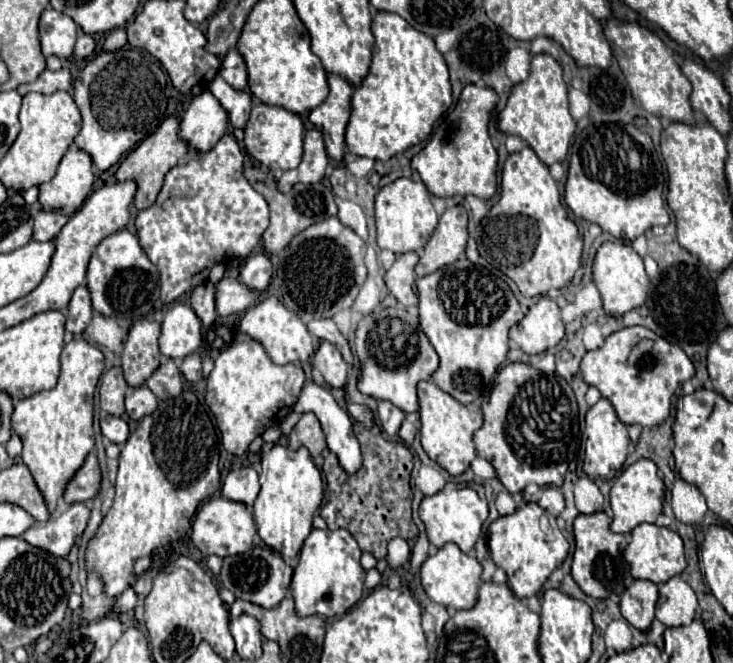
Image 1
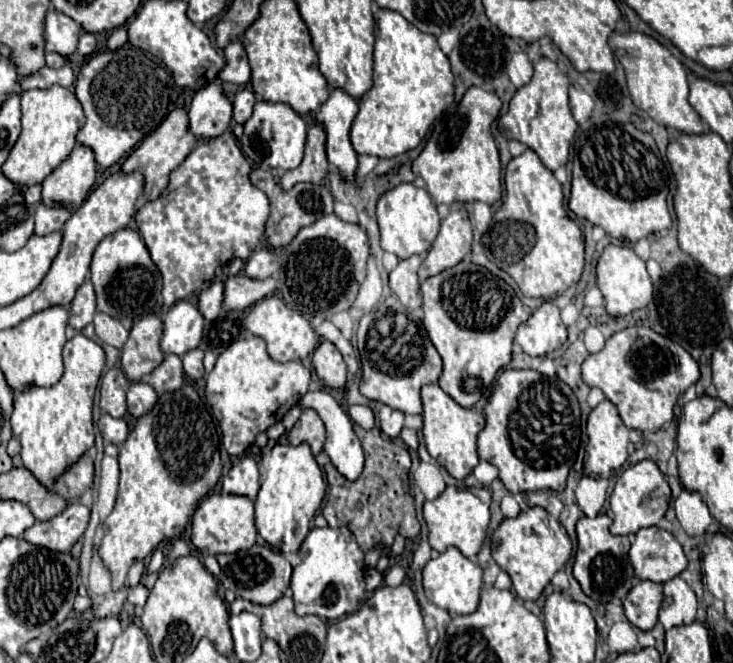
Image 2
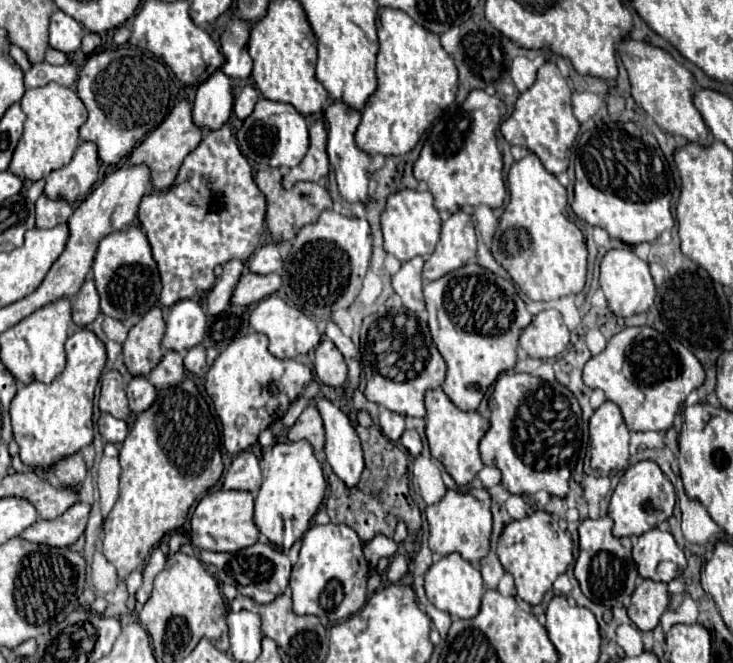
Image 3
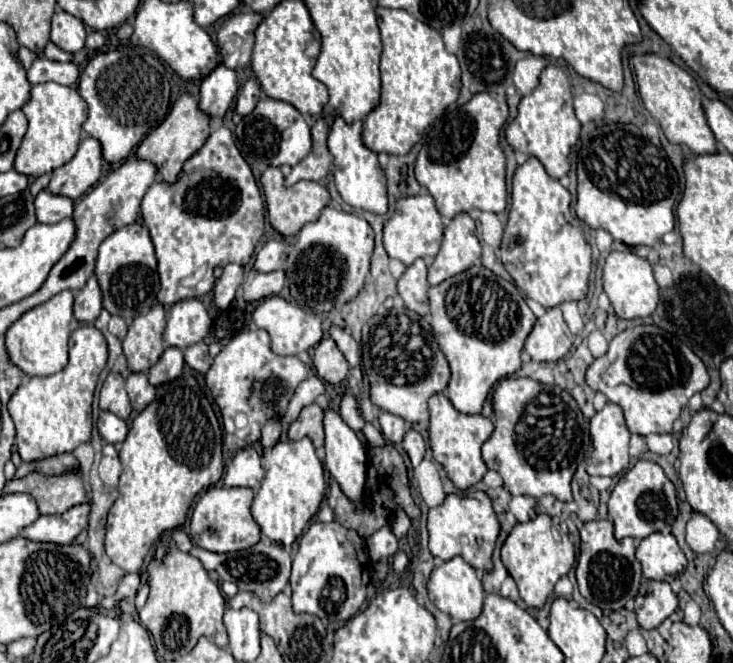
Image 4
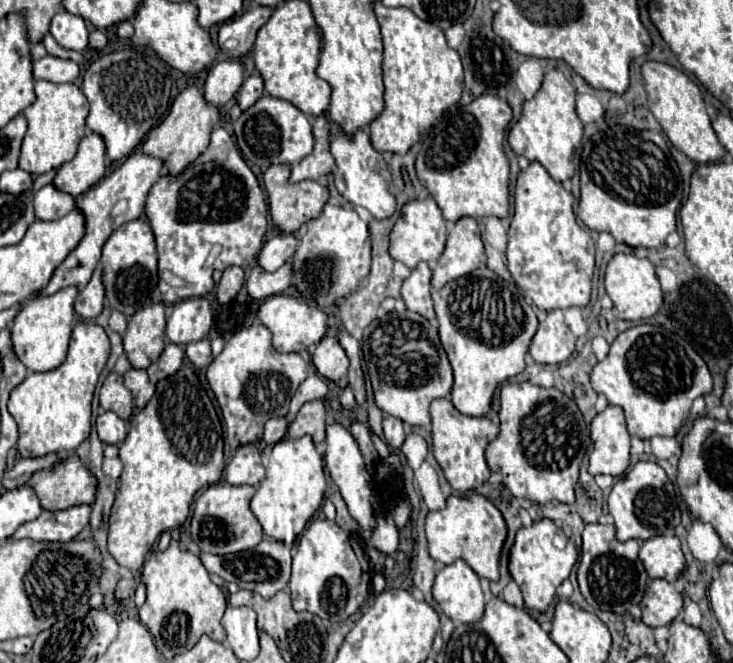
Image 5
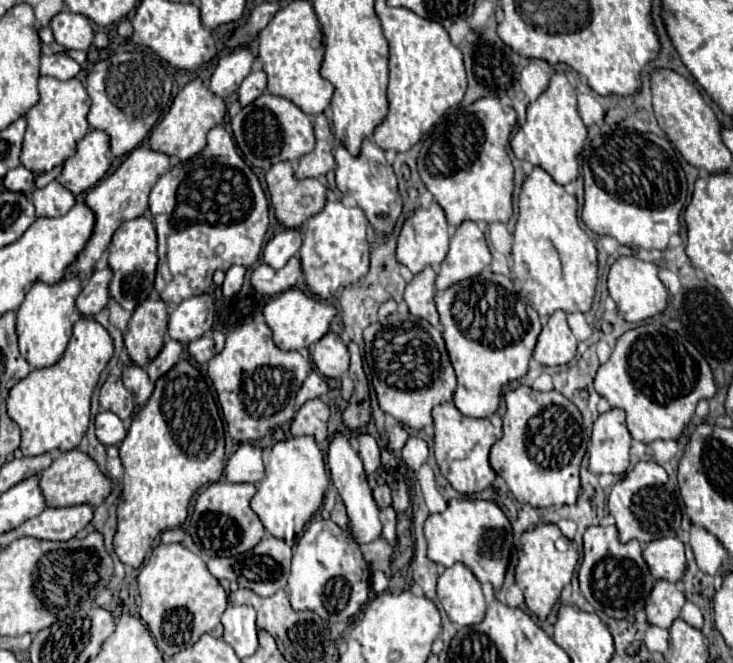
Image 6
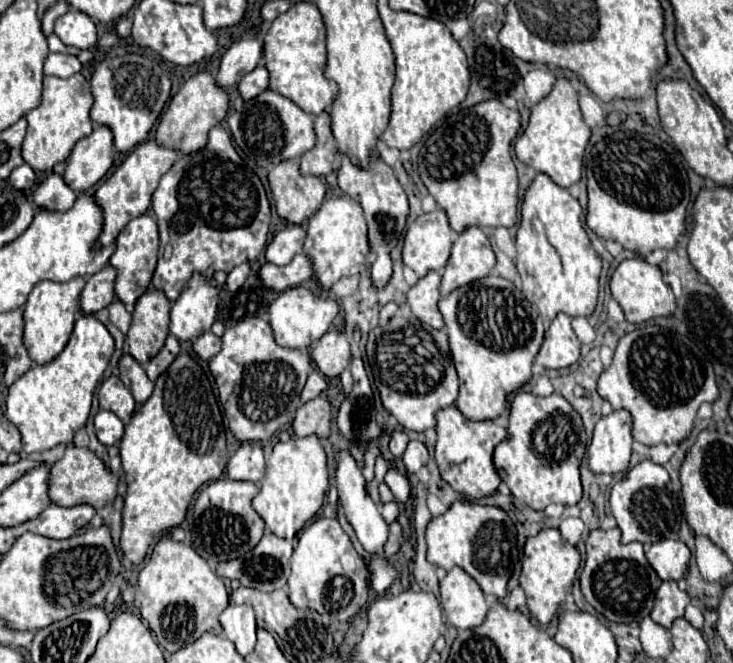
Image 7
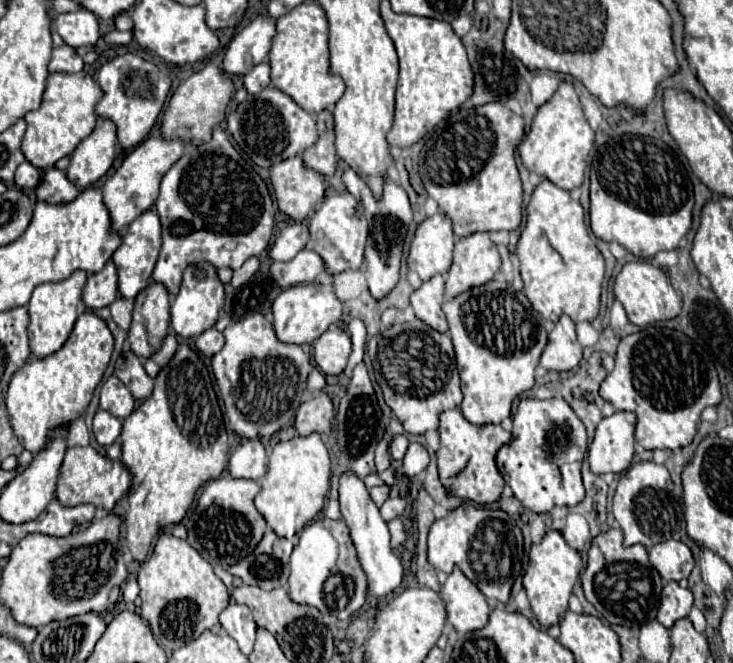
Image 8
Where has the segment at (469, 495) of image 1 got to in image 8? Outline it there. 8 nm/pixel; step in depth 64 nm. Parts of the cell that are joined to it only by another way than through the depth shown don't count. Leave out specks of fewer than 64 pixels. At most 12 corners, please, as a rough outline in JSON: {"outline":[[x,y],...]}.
{"outline":[[460,504],[434,520],[428,562],[458,566],[506,602],[522,532],[502,510]]}

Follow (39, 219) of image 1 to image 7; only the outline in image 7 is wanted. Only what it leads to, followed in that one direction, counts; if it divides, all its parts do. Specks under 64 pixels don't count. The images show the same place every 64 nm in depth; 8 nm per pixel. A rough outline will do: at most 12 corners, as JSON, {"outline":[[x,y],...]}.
{"outline":[[48,174],[34,192],[42,210],[66,212],[76,194],[62,176]]}

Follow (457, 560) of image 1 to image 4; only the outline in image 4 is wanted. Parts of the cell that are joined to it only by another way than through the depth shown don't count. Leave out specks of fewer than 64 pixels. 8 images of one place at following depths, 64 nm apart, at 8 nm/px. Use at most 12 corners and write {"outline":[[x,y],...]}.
{"outline":[[460,556],[428,578],[430,602],[452,620],[474,620],[486,592]]}

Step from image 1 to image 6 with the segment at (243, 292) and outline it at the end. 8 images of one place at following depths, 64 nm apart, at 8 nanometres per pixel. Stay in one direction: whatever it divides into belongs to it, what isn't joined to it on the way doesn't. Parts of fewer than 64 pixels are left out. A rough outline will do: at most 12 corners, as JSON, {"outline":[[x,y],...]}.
{"outline":[[294,256],[280,270],[266,264],[250,276],[254,292],[274,296],[302,276]]}

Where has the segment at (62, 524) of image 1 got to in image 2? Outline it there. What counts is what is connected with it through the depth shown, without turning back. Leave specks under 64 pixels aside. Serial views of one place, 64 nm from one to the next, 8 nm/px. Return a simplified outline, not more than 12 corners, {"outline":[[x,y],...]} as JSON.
{"outline":[[70,502],[48,522],[36,522],[24,540],[70,552],[88,526],[90,510]]}

